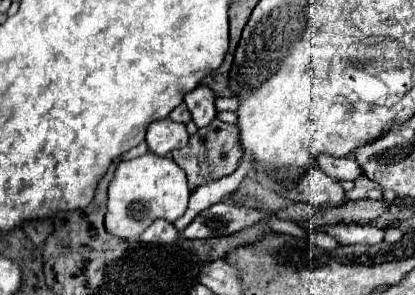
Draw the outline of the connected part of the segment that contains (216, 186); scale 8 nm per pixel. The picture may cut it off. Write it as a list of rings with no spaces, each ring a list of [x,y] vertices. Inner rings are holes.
[[[237,169],[235,173],[231,173],[231,175],[227,175],[227,177],[221,177],[221,179],[217,179],[217,181],[211,181],[211,183],[205,183],[205,185],[201,185],[201,187],[197,187],[197,189],[191,193],[191,201],[189,201],[189,207],[187,207],[185,215],[179,217],[179,219],[173,223],[175,229],[177,229],[179,233],[183,233],[183,229],[185,229],[203,209],[207,209],[207,207],[223,201],[225,195],[233,193],[233,191],[239,187],[239,183],[243,181],[243,177],[245,177],[245,175],[239,175],[239,169]]]

